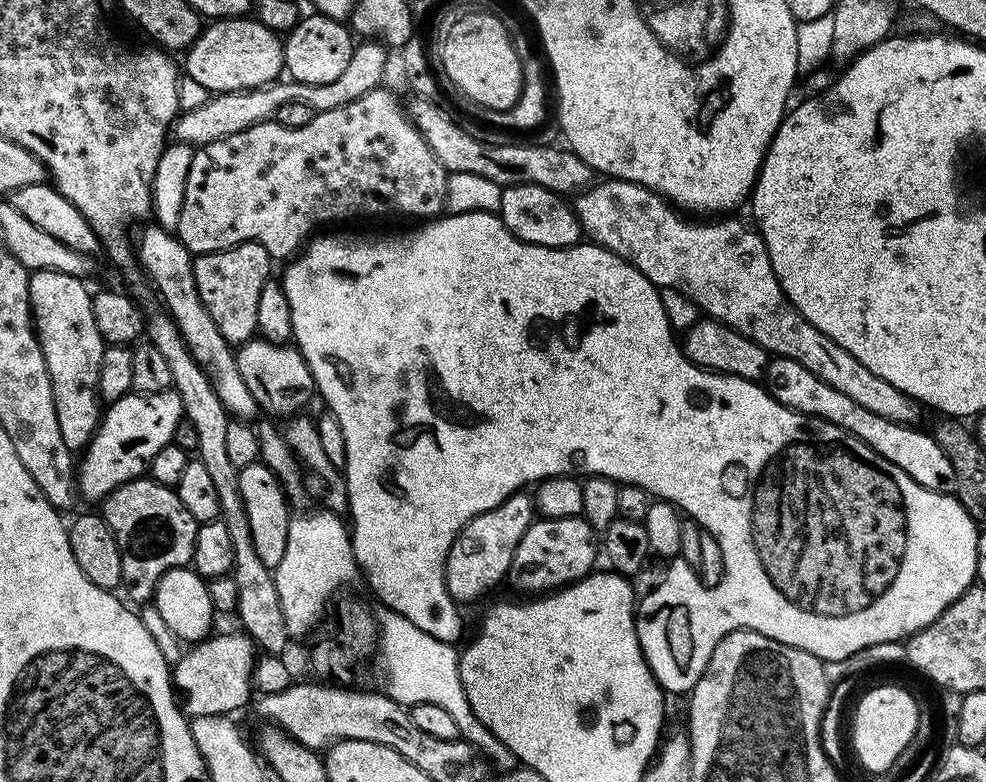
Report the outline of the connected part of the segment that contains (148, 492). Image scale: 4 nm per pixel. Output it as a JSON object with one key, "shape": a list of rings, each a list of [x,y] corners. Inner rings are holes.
{"shape":[[[151,478],[126,482],[107,496],[104,506],[102,515],[115,534],[122,554],[122,584],[125,589],[128,587],[127,599],[133,605],[147,600],[149,603],[165,574],[191,565],[198,521],[182,506],[175,488],[162,486]]]}

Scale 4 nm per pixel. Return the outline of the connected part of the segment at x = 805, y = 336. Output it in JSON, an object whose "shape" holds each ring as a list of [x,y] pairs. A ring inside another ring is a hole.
{"shape":[[[604,178],[593,183],[591,188],[585,188],[574,200],[574,211],[580,219],[580,227],[586,233],[589,241],[595,242],[602,248],[609,248],[626,262],[630,262],[639,272],[646,274],[650,282],[657,288],[673,288],[696,303],[697,309],[705,317],[720,320],[726,326],[738,330],[746,338],[758,342],[773,357],[781,356],[798,362],[798,366],[806,366],[810,374],[822,378],[826,386],[834,386],[841,394],[846,394],[858,406],[878,414],[878,418],[886,418],[886,422],[895,424],[919,425],[920,401],[907,396],[898,386],[890,386],[886,378],[878,378],[874,370],[866,370],[854,354],[842,350],[838,342],[826,338],[788,301],[782,286],[774,274],[774,266],[770,262],[770,254],[766,250],[766,242],[759,231],[747,228],[736,218],[720,218],[717,224],[699,224],[699,219],[689,218],[681,214],[664,197],[643,188],[641,184],[631,184],[628,180]]]}

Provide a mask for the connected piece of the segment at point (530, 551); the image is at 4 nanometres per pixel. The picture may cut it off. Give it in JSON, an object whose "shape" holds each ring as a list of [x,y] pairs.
{"shape":[[[583,516],[570,518],[533,519],[532,525],[522,534],[522,542],[514,550],[512,568],[506,577],[520,594],[547,594],[558,588],[565,588],[575,580],[589,575],[593,571],[596,556],[598,560],[598,540],[594,530]]]}

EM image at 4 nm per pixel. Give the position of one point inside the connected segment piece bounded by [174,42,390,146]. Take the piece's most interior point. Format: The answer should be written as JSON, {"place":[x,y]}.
{"place":[226,113]}

